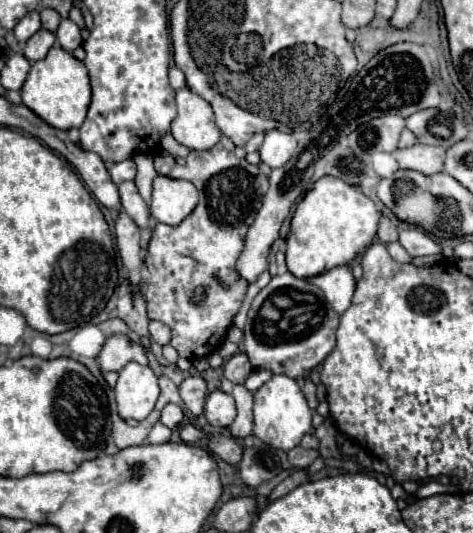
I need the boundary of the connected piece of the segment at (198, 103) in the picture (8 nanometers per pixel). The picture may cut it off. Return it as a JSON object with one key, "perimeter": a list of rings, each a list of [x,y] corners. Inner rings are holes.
{"perimeter":[[[190,88],[176,92],[178,116],[174,118],[172,136],[190,150],[208,150],[220,142],[222,134],[214,124],[212,106]]]}

